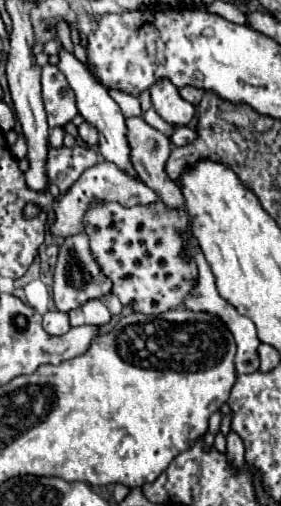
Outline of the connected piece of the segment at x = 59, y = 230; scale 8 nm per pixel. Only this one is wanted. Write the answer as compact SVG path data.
M102 161L90 169L86 169L86 173L82 173L82 177L58 199L56 203L56 221L52 225L52 233L56 237L68 237L68 235L76 235L84 229L82 225L82 217L86 213L86 209L90 207L90 203L96 199L100 201L118 201L126 207L138 205L138 203L156 203L160 201L158 193L154 189L150 189L144 181L140 181L138 177L130 175L130 173L122 173L122 169L118 169L118 165L110 163L110 161Z

